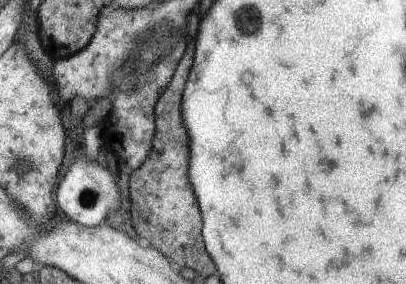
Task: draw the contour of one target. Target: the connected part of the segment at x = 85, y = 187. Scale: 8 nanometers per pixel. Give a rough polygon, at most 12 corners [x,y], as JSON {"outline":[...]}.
{"outline":[[77,152],[58,207],[86,227],[109,222],[121,196],[115,175]]}

